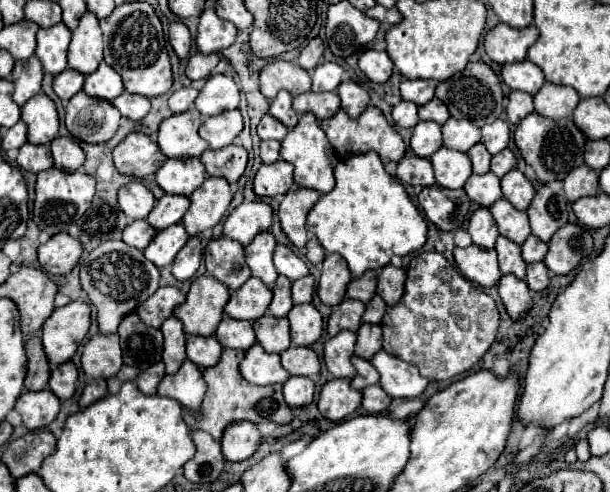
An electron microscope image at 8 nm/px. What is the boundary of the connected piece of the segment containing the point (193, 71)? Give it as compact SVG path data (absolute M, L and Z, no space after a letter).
M196 53L188 59L188 67L186 67L186 77L188 79L208 79L214 71L214 67L218 65L220 55L210 53L210 55L202 55Z

